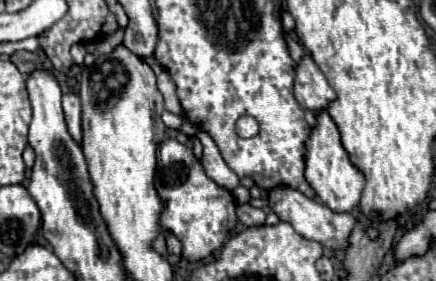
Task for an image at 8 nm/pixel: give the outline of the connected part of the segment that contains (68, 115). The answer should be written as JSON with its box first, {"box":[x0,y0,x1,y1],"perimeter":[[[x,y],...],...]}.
{"box":[63,94,81,144],"perimeter":[[[65,94],[63,96],[63,110],[69,134],[79,144],[81,142],[81,100],[77,94]]]}

